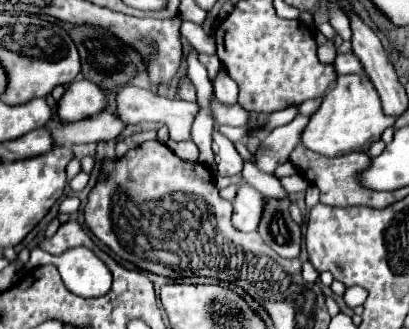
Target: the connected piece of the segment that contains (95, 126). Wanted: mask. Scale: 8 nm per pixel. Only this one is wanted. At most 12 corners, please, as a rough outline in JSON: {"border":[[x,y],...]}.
{"border":[[100,112],[74,124],[50,122],[56,144],[118,140],[126,122]]}

